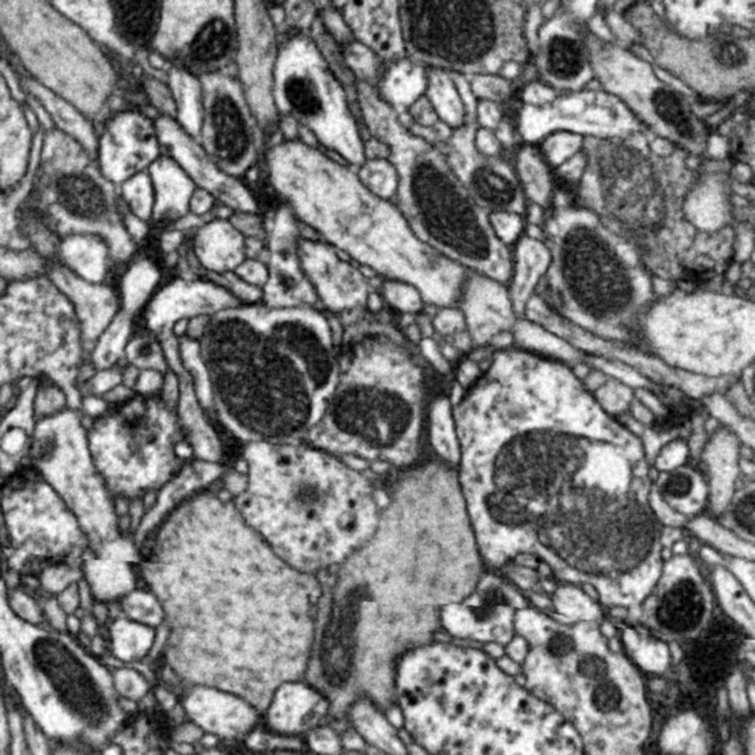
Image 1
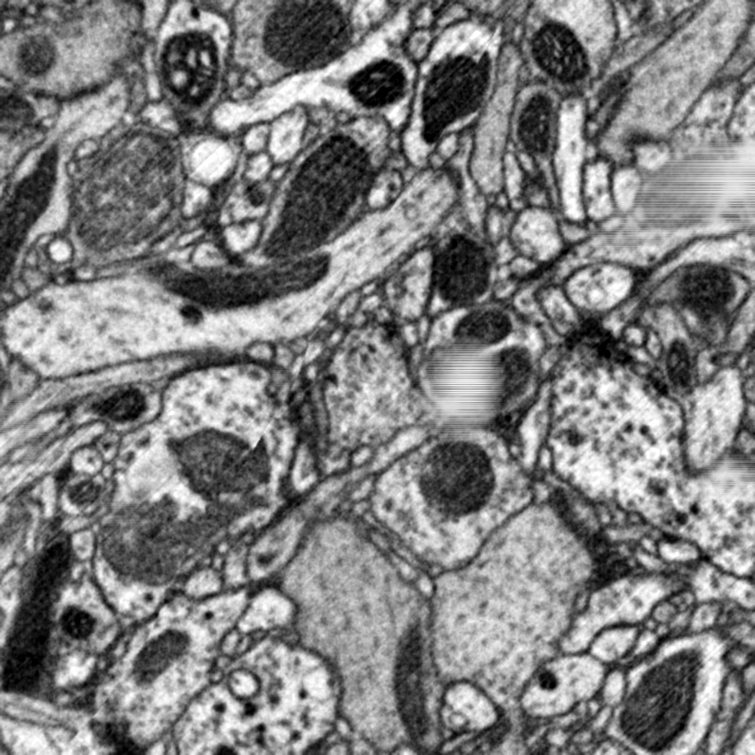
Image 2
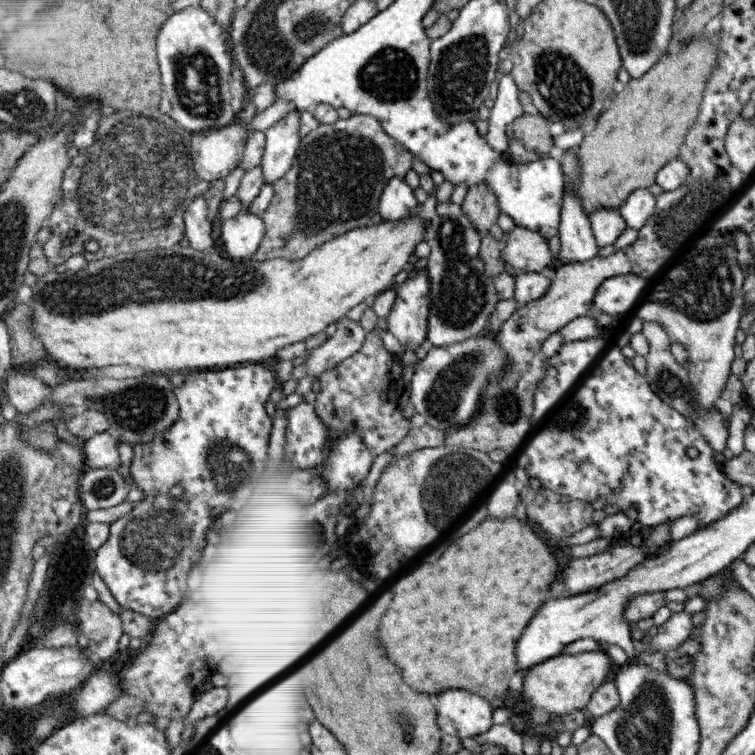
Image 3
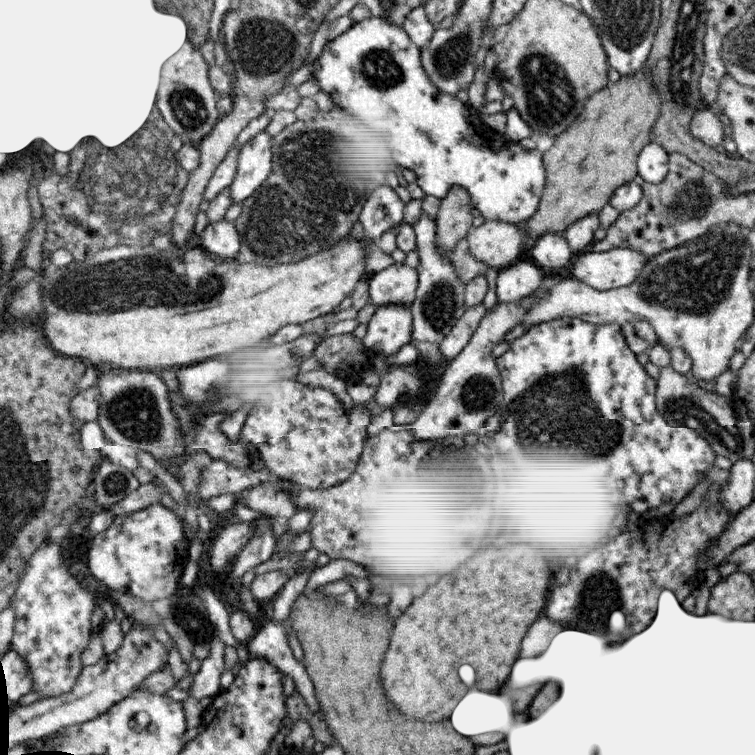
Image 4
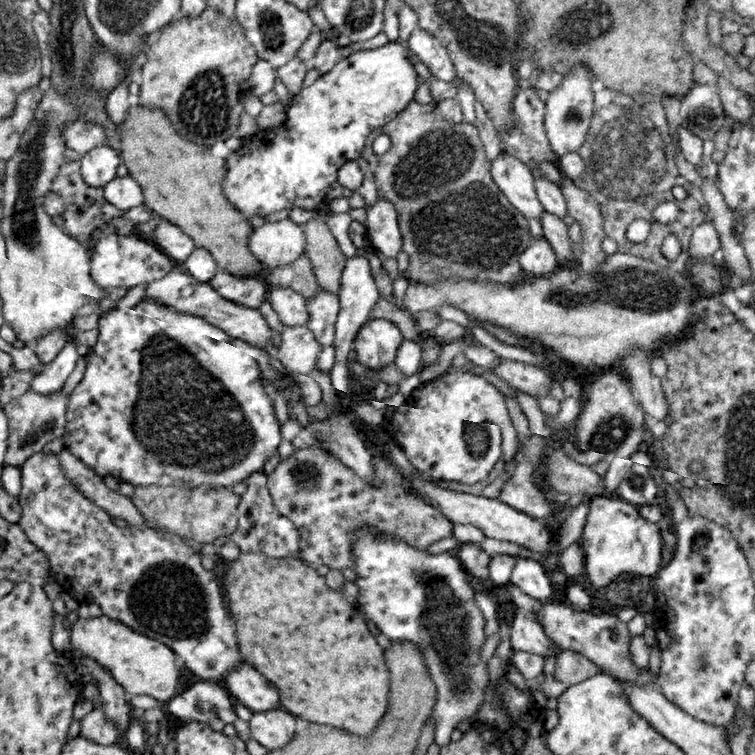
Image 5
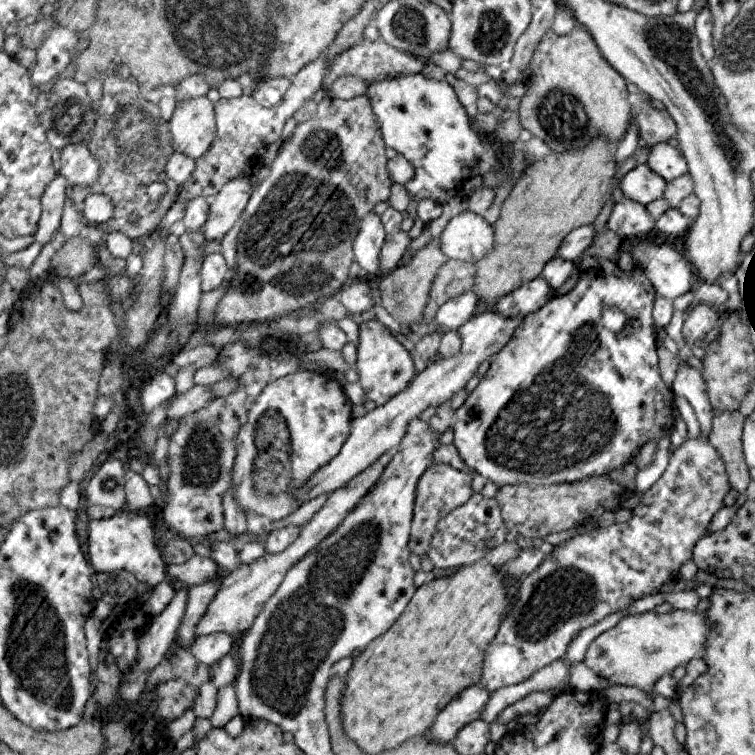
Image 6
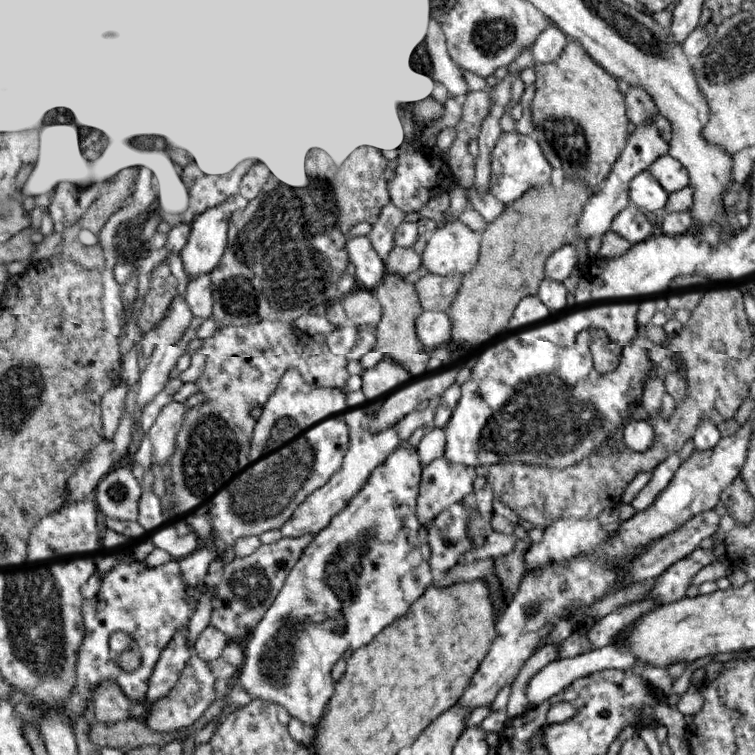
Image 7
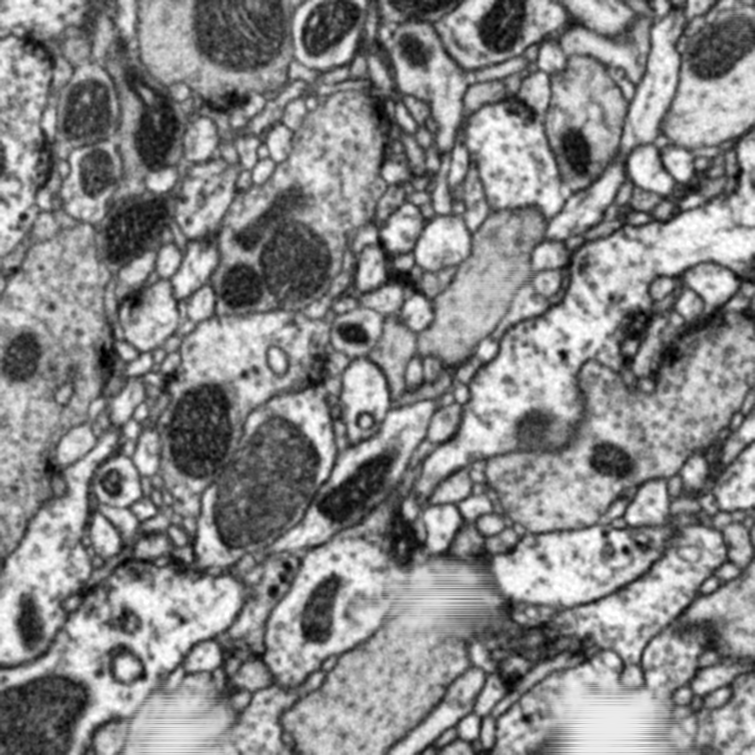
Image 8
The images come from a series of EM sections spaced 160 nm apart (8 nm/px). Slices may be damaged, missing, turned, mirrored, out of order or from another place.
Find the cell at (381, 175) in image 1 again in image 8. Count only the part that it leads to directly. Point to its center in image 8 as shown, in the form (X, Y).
(372, 270)

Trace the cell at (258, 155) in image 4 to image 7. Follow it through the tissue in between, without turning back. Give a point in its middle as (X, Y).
(211, 235)

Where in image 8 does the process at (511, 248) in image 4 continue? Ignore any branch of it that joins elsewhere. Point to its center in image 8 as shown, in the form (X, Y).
(446, 242)

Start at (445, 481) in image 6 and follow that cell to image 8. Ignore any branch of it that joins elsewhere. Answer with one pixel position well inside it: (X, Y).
(454, 490)

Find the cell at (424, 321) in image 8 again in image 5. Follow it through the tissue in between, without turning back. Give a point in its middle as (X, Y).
(290, 306)

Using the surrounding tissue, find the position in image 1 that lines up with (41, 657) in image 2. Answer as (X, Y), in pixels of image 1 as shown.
(702, 649)

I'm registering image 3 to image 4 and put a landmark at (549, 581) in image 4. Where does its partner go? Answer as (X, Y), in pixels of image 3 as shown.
(530, 571)

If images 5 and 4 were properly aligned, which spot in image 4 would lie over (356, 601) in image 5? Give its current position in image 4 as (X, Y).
(399, 603)

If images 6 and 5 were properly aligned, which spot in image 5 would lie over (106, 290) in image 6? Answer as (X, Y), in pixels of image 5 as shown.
(655, 292)

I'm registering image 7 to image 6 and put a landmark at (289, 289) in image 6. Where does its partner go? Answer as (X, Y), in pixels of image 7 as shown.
(285, 295)

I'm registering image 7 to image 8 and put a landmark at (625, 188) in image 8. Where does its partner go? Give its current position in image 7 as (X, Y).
(624, 200)

